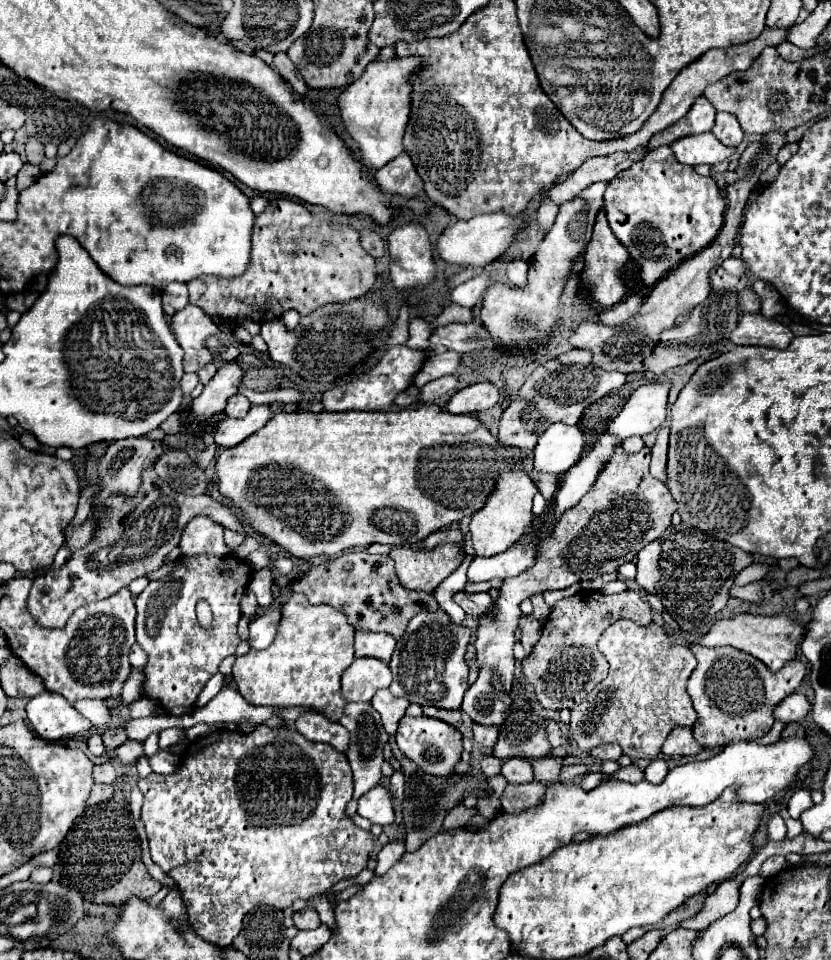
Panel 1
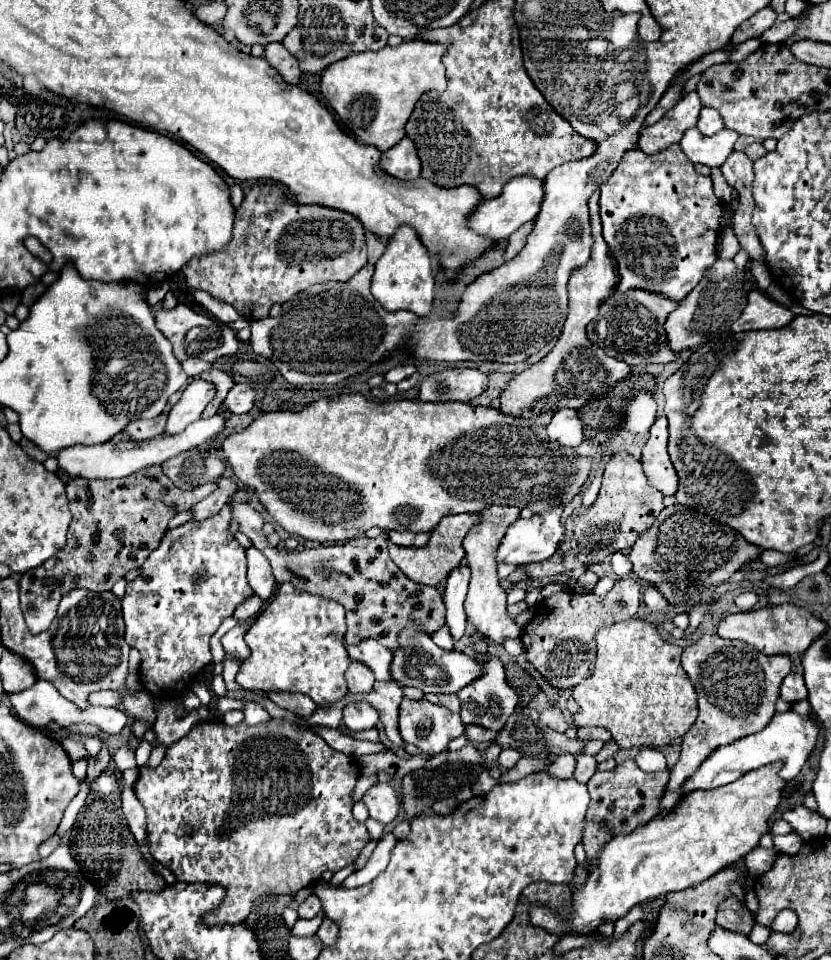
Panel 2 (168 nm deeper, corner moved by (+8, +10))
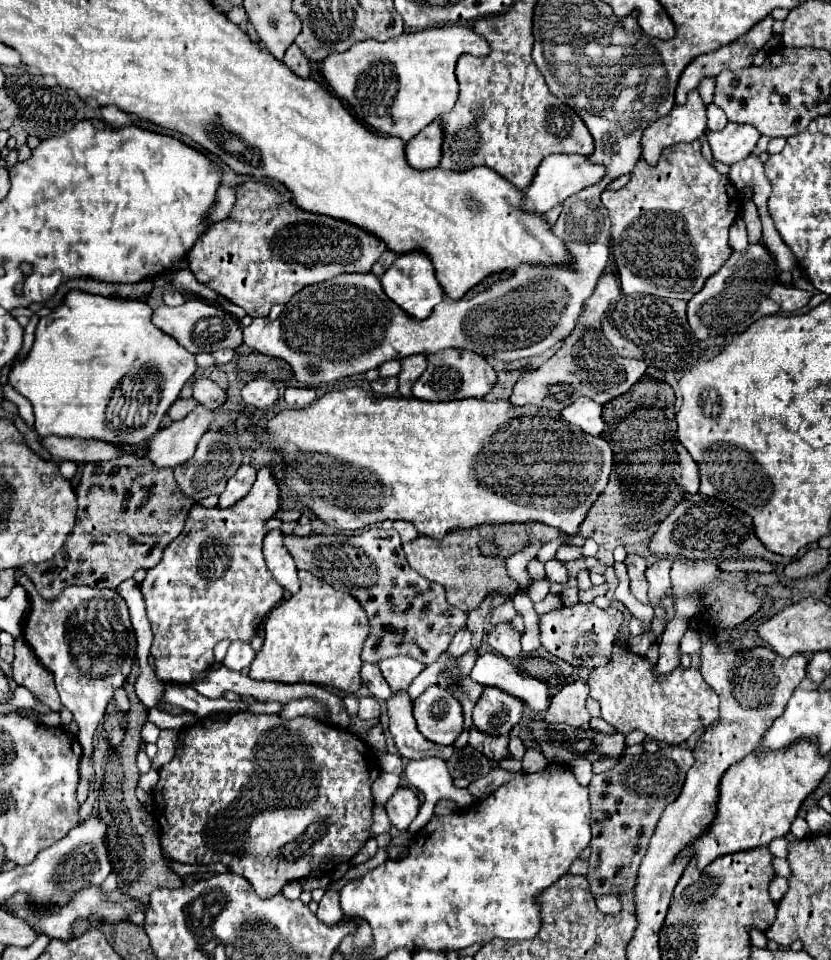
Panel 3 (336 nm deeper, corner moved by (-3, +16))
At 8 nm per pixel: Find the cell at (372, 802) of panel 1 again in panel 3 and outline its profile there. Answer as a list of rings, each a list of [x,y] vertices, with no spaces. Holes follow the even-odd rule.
[[[401,786],[385,804],[391,824],[401,832],[405,832],[409,828],[409,824],[415,820],[419,806],[421,806],[421,802],[419,802],[417,794],[407,786]]]

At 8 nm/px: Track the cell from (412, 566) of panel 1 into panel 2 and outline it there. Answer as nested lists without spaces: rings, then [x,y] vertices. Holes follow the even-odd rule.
[[[452,514],[448,518],[442,518],[442,522],[432,530],[432,536],[424,548],[404,548],[390,542],[390,558],[392,562],[412,580],[426,586],[438,586],[446,576],[460,564],[464,550],[462,550],[462,538],[466,532],[476,524],[476,518],[472,514]]]

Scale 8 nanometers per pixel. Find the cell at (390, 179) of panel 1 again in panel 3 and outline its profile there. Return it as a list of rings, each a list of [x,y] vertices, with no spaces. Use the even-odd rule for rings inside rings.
[[[439,120],[425,126],[413,140],[407,142],[407,160],[413,168],[427,170],[437,168],[441,162],[441,146],[443,146],[443,124]]]

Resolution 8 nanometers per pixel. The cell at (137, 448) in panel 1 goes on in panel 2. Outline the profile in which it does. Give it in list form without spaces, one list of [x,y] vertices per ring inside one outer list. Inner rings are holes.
[[[158,416],[158,418],[152,418],[152,420],[132,420],[132,422],[128,422],[128,426],[124,428],[122,434],[128,440],[144,442],[148,438],[164,434],[164,426],[166,426],[166,416]]]

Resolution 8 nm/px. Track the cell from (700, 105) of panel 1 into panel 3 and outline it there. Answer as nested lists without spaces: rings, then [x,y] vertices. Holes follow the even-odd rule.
[[[689,92],[685,104],[675,104],[673,110],[655,120],[643,134],[641,140],[641,158],[649,164],[655,166],[661,150],[669,148],[679,142],[693,142],[699,140],[705,132],[705,104],[699,96],[699,92]]]

